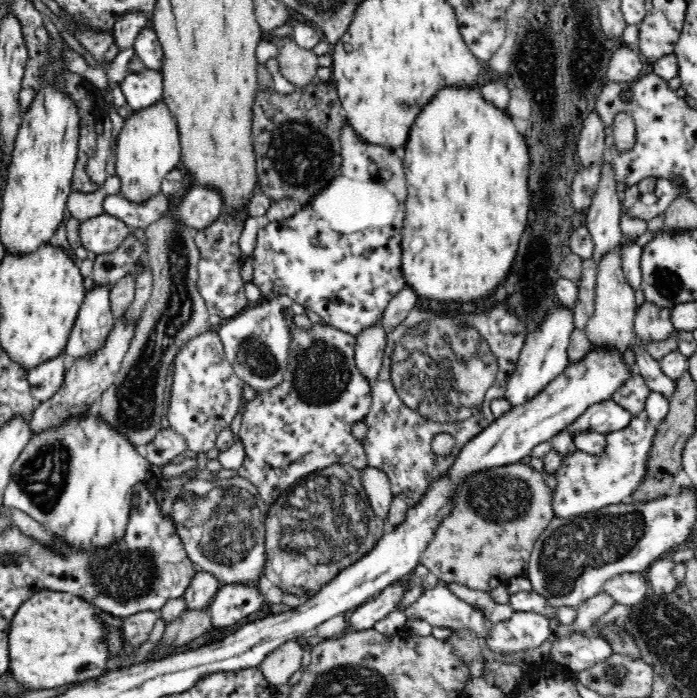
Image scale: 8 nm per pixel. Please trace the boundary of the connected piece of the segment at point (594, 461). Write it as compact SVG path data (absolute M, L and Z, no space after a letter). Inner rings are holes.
M643 416L635 417L626 428L605 434L605 447L601 453L588 454L580 449L572 450L563 456L561 465L556 470L558 485L552 489L551 507L553 518L570 518L581 515L583 512L592 512L599 508L625 502L630 493L634 492L644 480L644 471L651 440L655 433L655 427Z

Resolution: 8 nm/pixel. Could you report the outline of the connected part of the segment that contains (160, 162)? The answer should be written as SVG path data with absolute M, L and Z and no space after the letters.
M163 100L156 101L144 110L134 111L126 118L117 137L116 175L123 184L120 193L133 202L156 198L165 176L181 167L180 135L176 119Z

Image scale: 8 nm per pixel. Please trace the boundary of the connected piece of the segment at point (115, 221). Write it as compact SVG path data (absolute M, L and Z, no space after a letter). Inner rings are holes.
M104 213L81 223L80 237L85 249L99 255L115 251L132 231L120 218Z

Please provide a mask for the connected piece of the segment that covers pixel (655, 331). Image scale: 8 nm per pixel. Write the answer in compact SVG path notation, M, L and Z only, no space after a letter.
M645 298L637 306L635 312L634 331L636 338L660 342L660 340L672 337L677 330L670 319L671 314L671 308L660 307Z

